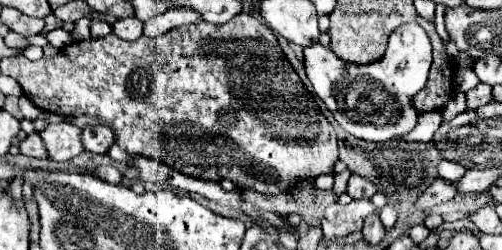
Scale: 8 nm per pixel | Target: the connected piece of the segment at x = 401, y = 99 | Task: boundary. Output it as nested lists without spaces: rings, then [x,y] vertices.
[[[400,25],[388,41],[386,55],[370,65],[352,65],[342,61],[340,57],[330,51],[330,47],[324,47],[322,43],[316,43],[314,47],[304,49],[304,67],[310,83],[314,85],[314,93],[326,103],[326,107],[334,113],[334,119],[340,123],[344,131],[358,139],[366,141],[388,141],[398,139],[400,135],[406,135],[414,129],[418,111],[414,111],[412,97],[426,85],[426,77],[432,65],[432,47],[426,31],[422,31],[418,25]]]

